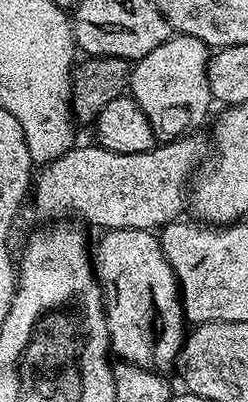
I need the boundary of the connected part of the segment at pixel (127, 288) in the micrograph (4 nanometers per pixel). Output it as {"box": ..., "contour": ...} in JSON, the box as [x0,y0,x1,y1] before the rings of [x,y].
{"box":[93,229,185,370],"contour":[[[109,229],[100,237],[103,238],[100,239],[99,246],[94,246],[93,249],[93,264],[97,270],[99,286],[103,288],[103,307],[107,311],[107,326],[111,336],[111,353],[119,361],[128,361],[130,365],[136,365],[142,369],[166,370],[166,365],[171,365],[174,361],[176,364],[183,352],[185,340],[185,328],[183,329],[183,325],[185,326],[185,318],[183,316],[183,303],[179,296],[179,280],[175,278],[173,267],[169,267],[169,263],[165,259],[163,248],[159,246],[159,238],[149,229]]]}

